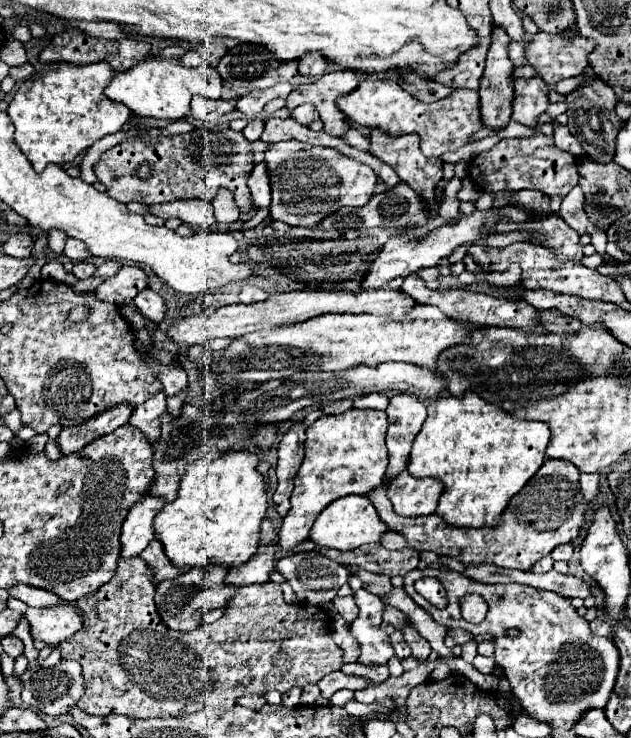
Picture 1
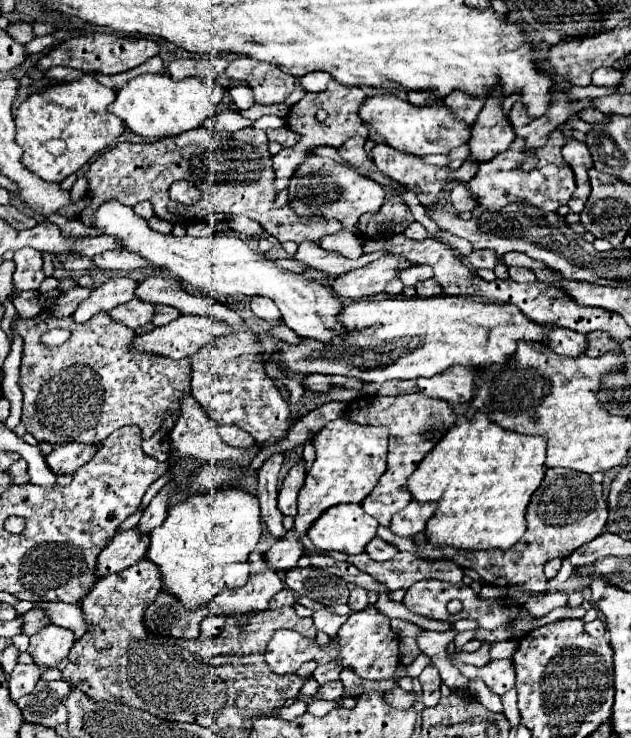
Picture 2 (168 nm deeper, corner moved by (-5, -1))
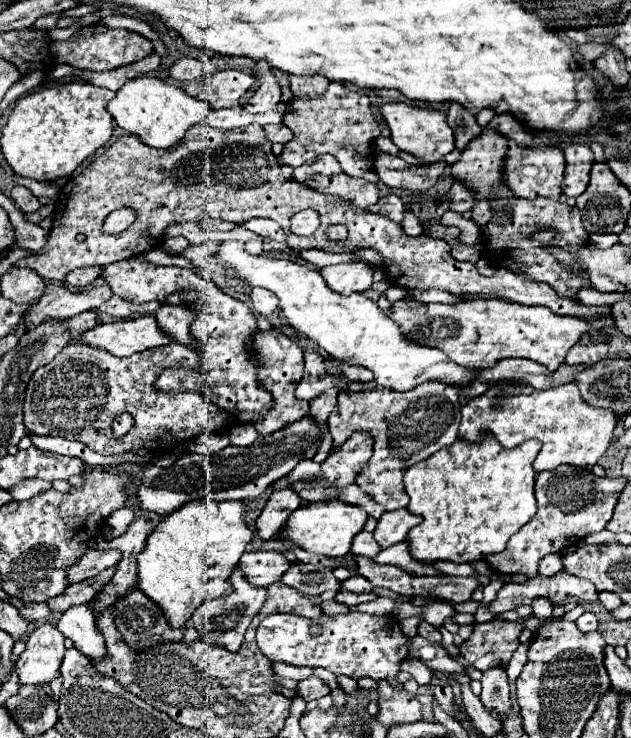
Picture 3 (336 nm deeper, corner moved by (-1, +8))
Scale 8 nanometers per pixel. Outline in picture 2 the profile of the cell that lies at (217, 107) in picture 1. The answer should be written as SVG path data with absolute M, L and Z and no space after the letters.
M222 111L222 113L216 113L214 117L210 117L204 127L208 129L214 129L214 131L240 131L240 129L246 129L246 127L252 127L252 121L244 119L240 113L236 111Z

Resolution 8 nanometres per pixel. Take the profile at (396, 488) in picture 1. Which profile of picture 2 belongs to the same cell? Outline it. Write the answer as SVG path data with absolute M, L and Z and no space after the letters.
M412 499L404 511L400 511L392 517L390 531L398 537L414 537L416 533L424 531L424 527L426 527L428 519L432 517L434 509L436 507L432 507L432 503L420 505Z

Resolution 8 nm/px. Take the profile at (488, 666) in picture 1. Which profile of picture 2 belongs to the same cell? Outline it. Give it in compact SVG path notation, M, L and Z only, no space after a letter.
M494 659L492 663L488 663L488 667L472 667L466 663L456 663L456 667L468 679L482 679L488 689L500 697L514 687L516 673L510 659Z

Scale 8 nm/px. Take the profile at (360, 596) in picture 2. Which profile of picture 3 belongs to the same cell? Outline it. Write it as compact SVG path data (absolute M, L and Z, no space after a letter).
M360 574L350 576L348 580L344 580L344 582L342 582L342 588L350 590L350 592L354 592L354 594L366 594L366 592L372 592L372 584L370 584L364 576L360 576Z

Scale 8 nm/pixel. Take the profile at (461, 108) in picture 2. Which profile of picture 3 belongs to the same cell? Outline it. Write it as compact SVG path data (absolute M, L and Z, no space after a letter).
M450 102L448 124L454 130L458 150L464 150L464 146L482 132L482 128L476 122L476 116L468 114L468 110L464 110L464 106L456 106L456 102Z

